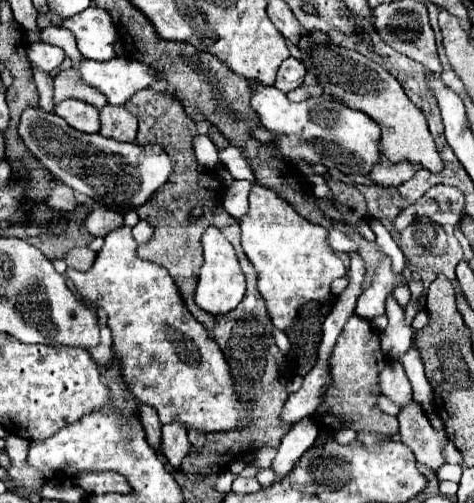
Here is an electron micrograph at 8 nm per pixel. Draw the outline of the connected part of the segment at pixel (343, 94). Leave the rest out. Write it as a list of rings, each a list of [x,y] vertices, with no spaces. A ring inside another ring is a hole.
[[[320,31],[304,35],[304,41],[300,41],[296,47],[290,47],[290,53],[292,57],[302,59],[308,71],[318,75],[318,83],[326,89],[326,93],[344,99],[348,107],[358,107],[358,111],[364,111],[376,119],[382,129],[382,153],[390,163],[408,161],[422,165],[430,173],[440,173],[444,169],[424,113],[406,97],[400,83],[386,69],[356,51],[336,47],[330,43],[328,35]]]

